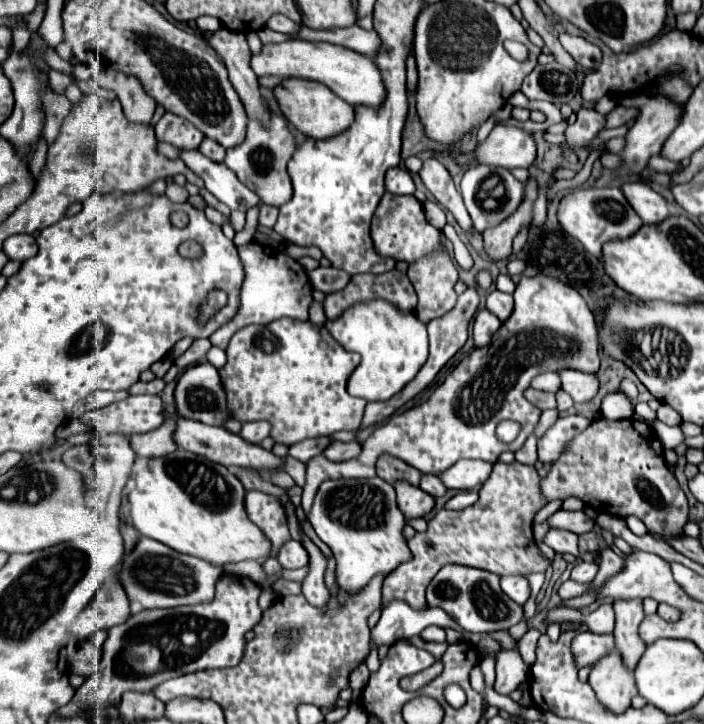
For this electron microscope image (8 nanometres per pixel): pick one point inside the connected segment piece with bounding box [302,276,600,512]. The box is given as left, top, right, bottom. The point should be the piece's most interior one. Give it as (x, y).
(551, 327)

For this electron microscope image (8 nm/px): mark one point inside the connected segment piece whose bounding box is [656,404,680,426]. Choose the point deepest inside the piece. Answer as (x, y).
(665, 413)

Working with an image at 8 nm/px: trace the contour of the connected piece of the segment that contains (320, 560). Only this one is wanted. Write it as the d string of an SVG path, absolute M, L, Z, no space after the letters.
M300 528L300 540L302 546L306 548L308 556L310 556L310 564L308 564L308 574L302 582L302 594L306 596L306 600L310 600L312 606L324 606L328 602L328 588L324 584L324 572L326 572L326 556L320 552L320 548L304 534L304 530Z

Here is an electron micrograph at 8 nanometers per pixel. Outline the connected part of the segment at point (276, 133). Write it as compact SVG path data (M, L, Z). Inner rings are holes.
M262 98L262 102L264 102L264 108L270 112L270 118L266 122L248 118L244 142L226 150L224 164L238 176L238 180L242 184L246 184L250 190L254 190L264 204L282 206L282 204L286 204L286 200L292 198L292 182L290 182L286 164L296 150L296 140L294 140L292 132L288 130L288 120L280 112L272 112L264 98Z

